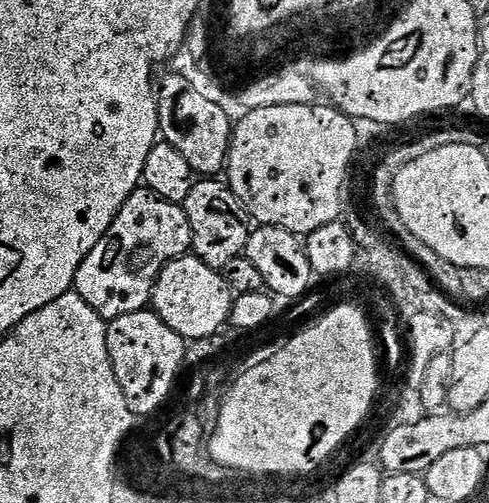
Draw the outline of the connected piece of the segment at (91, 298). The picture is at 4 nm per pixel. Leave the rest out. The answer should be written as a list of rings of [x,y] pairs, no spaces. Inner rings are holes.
[[[145,187],[134,189],[100,243],[96,243],[96,247],[92,247],[90,254],[80,263],[74,276],[73,288],[103,319],[113,319],[145,309],[151,304],[154,283],[163,267],[175,257],[187,256],[191,252],[193,239],[188,215],[179,202],[169,201]]]

